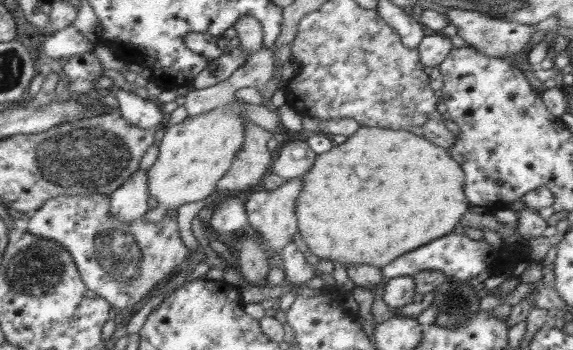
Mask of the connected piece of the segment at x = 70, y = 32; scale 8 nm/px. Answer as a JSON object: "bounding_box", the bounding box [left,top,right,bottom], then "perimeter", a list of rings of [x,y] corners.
{"bounding_box":[42,24,96,63],"perimeter":[[[70,24],[66,28],[57,30],[57,32],[45,33],[42,45],[47,58],[53,58],[62,63],[71,56],[94,50],[96,43],[90,41]]]}

